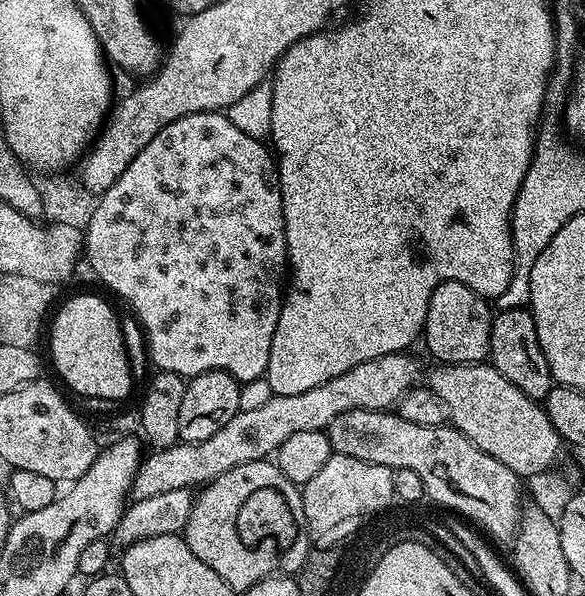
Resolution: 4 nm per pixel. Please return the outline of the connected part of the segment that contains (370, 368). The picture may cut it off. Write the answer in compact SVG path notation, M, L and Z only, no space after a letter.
M397 351L364 361L364 365L356 365L348 369L348 373L340 373L340 377L332 377L332 381L324 381L324 385L316 385L316 389L291 395L271 394L270 399L256 409L240 409L236 417L232 417L224 429L216 429L208 441L179 441L171 447L151 450L138 467L132 488L133 498L156 497L156 493L185 487L201 488L228 473L228 469L236 469L236 465L248 465L257 459L269 460L295 433L304 433L308 429L326 431L340 413L348 413L352 409L389 411L397 408L399 401L414 390L419 382L417 379L417 361L410 353Z

